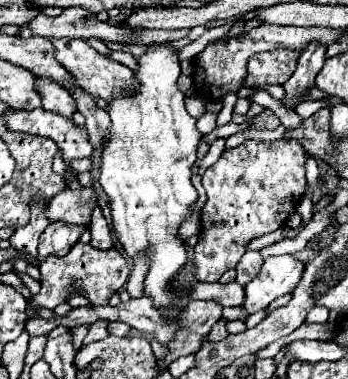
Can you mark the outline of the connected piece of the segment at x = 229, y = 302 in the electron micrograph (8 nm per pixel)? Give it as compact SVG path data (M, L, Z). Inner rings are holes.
M236 281L222 285L222 283L196 283L190 291L192 299L214 299L224 307L242 305L244 303L244 287Z

